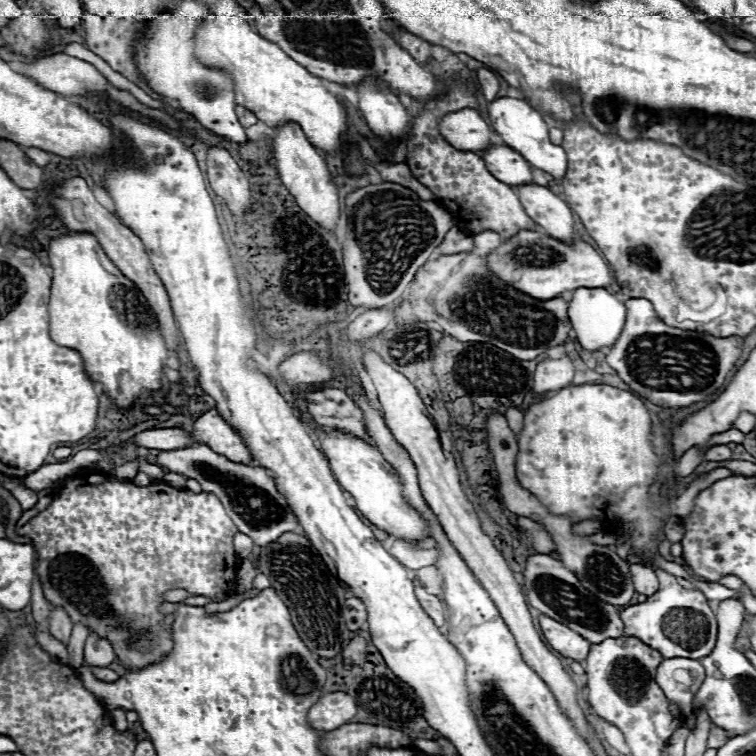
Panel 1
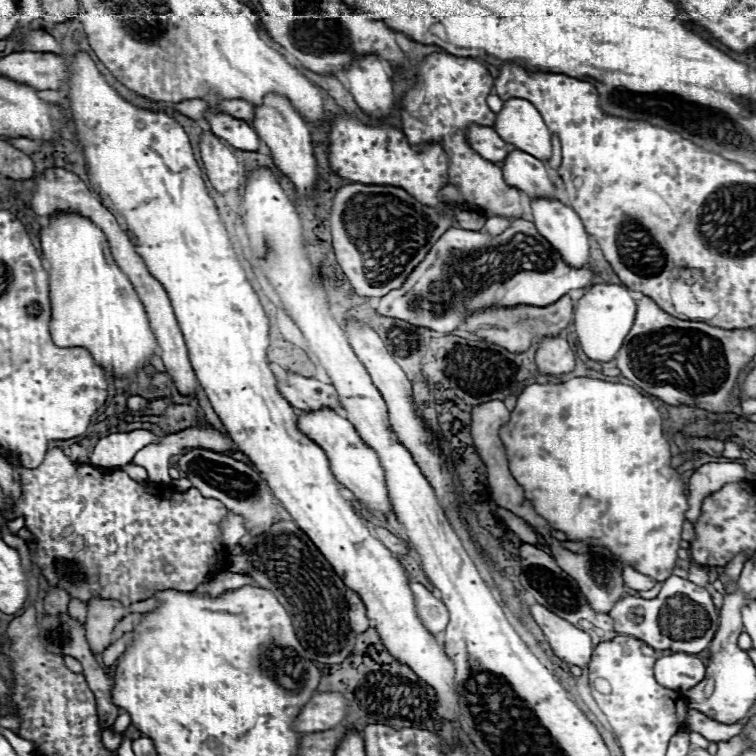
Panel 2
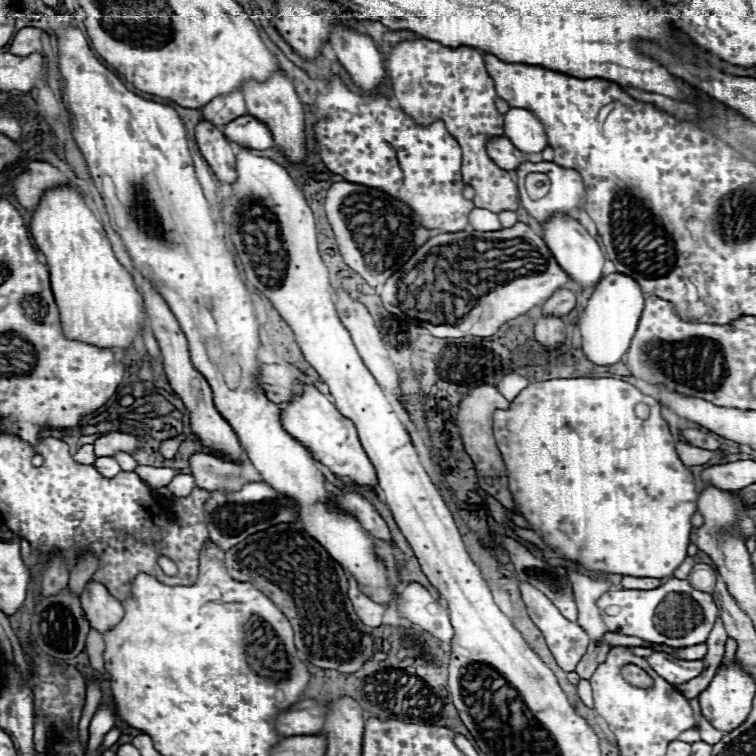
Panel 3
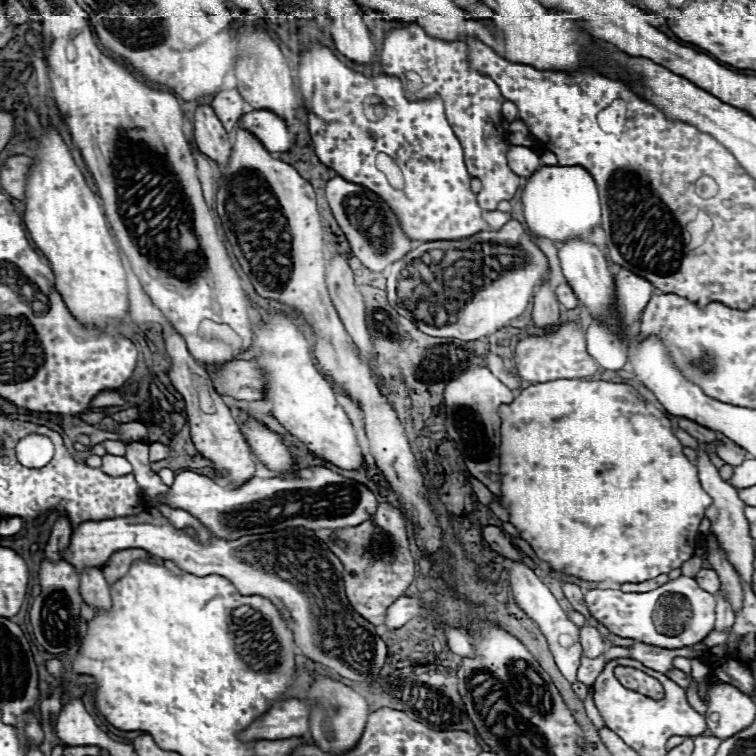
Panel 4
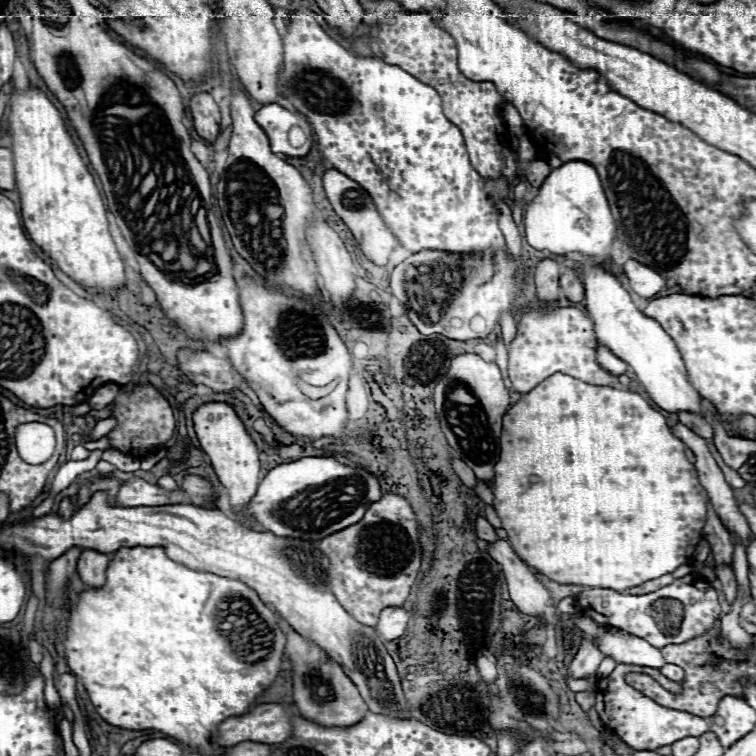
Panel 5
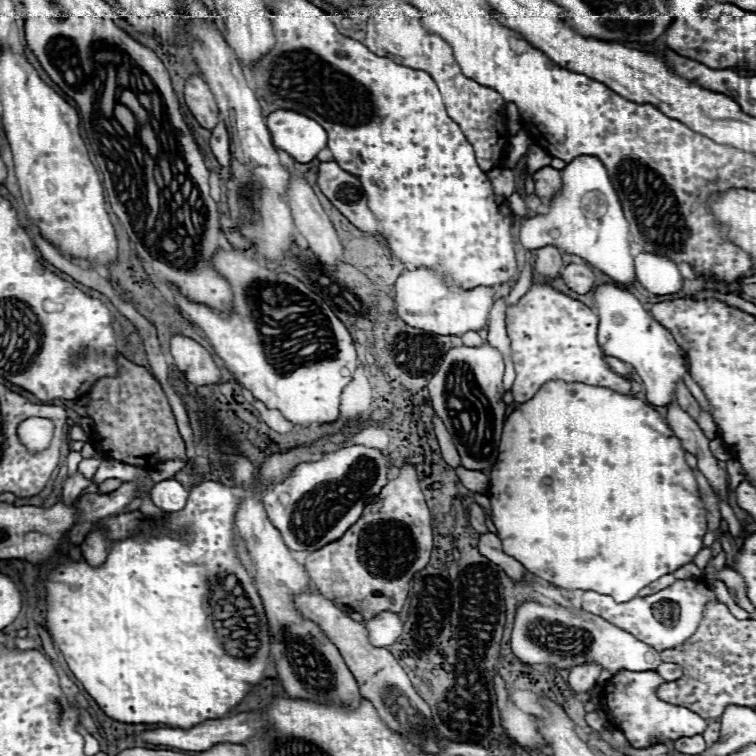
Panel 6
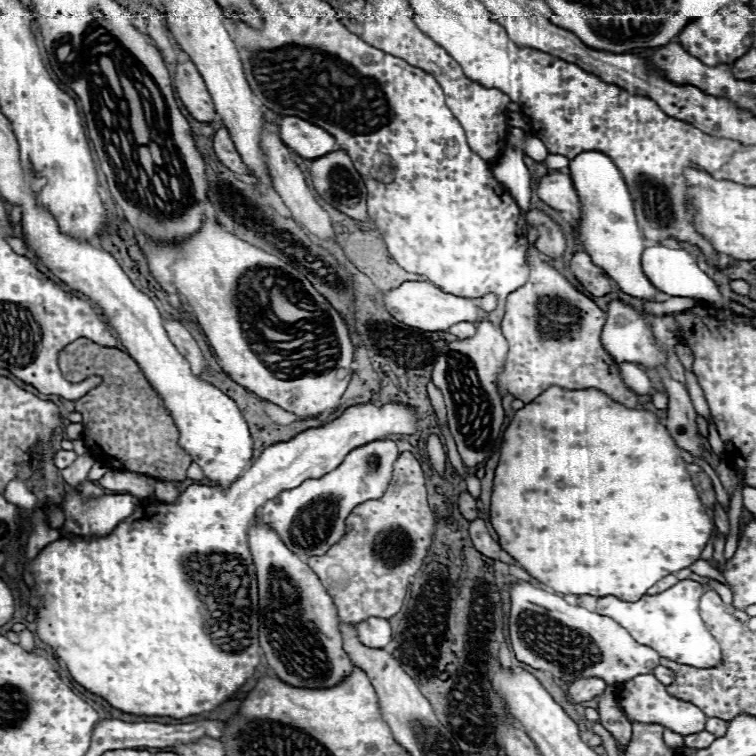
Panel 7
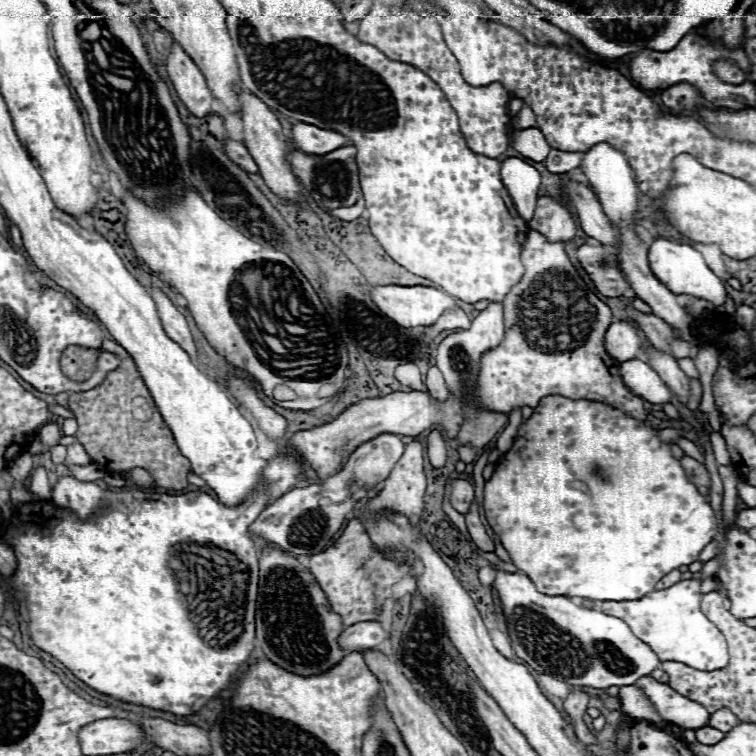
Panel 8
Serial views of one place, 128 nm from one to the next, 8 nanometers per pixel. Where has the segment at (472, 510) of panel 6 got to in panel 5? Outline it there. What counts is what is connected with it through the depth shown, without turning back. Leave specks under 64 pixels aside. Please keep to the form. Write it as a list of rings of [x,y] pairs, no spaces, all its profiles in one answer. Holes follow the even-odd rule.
[[[478,516],[476,522],[474,522],[474,526],[476,526],[476,534],[478,534],[478,538],[482,538],[482,540],[486,540],[486,542],[494,542],[494,540],[498,540],[498,536],[494,534],[494,528],[488,524],[488,520],[486,520],[484,516]]]

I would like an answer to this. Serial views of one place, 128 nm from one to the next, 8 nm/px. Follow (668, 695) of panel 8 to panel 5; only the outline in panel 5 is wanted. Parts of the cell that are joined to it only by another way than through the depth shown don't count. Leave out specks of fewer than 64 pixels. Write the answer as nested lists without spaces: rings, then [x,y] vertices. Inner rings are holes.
[[[618,664],[608,678],[598,680],[594,708],[596,708],[602,724],[606,728],[610,728],[612,732],[616,732],[630,748],[634,748],[634,750],[656,750],[660,746],[672,744],[674,740],[682,740],[682,736],[702,736],[702,732],[710,730],[706,718],[700,718],[700,716],[694,716],[694,714],[682,712],[682,710],[664,708],[664,706],[656,704],[652,698],[648,698],[642,692],[638,692],[636,688],[632,688],[630,684],[626,684],[626,674],[630,674],[630,672],[648,674],[656,682],[660,682],[660,686],[664,686],[670,692],[680,692],[682,690],[678,682],[668,680],[656,668],[628,666],[628,664]]]

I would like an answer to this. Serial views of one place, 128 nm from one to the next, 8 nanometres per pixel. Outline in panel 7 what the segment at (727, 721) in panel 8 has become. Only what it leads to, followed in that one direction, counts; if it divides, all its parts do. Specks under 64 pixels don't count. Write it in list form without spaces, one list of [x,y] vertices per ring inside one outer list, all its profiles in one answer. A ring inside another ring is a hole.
[[[708,718],[706,720],[706,730],[714,732],[714,736],[724,736],[726,728],[728,728],[726,720],[720,720],[720,718]]]

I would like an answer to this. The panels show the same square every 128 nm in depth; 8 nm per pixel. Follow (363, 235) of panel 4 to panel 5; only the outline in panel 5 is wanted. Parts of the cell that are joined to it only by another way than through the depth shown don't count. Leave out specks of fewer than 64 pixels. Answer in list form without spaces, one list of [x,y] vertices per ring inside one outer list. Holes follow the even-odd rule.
[[[330,168],[324,172],[322,176],[322,182],[324,182],[324,192],[332,204],[332,208],[336,210],[336,214],[344,220],[344,224],[352,230],[354,238],[358,240],[362,252],[378,266],[384,266],[390,258],[390,252],[394,246],[398,246],[398,240],[392,236],[392,232],[386,228],[386,224],[382,222],[380,214],[376,212],[374,204],[372,204],[372,198],[368,196],[368,192],[356,184],[354,180],[350,180],[346,174]]]

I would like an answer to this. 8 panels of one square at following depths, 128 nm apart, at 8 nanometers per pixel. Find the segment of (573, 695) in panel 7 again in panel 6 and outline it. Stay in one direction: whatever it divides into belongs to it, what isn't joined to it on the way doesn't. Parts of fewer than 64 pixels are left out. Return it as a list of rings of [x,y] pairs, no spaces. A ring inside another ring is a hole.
[[[582,664],[582,666],[576,666],[576,668],[570,670],[568,684],[570,684],[570,688],[576,694],[588,692],[588,690],[592,690],[596,686],[600,672],[602,672],[602,668],[598,664]]]

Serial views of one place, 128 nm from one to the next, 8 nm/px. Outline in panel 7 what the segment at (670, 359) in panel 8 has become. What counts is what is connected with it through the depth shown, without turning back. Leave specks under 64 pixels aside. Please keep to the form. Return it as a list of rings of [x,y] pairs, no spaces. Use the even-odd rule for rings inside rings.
[[[660,370],[662,374],[662,384],[666,388],[666,394],[670,398],[668,402],[668,418],[666,418],[666,428],[674,442],[688,450],[694,456],[702,456],[704,448],[700,442],[700,434],[696,428],[696,412],[690,402],[688,390],[684,388],[682,382],[674,380],[668,370]]]

